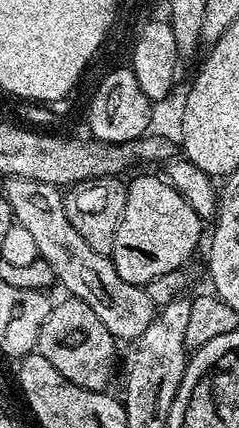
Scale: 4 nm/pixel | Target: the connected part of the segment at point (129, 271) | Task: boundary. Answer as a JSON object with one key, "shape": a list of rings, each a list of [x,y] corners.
{"shape":[[[142,174],[139,178],[129,179],[124,216],[116,228],[112,255],[120,280],[144,288],[168,272],[183,269],[202,238],[202,226],[204,219],[192,212],[192,204],[188,204],[165,177]]]}

